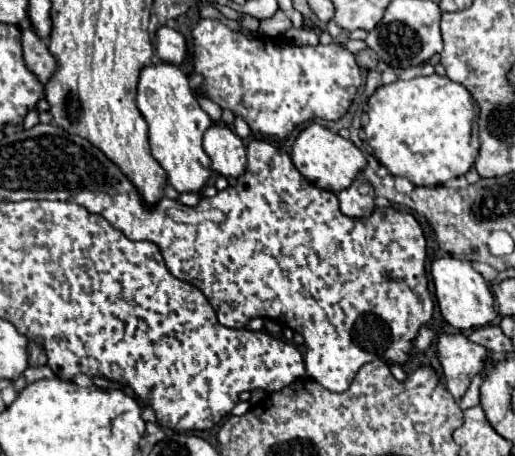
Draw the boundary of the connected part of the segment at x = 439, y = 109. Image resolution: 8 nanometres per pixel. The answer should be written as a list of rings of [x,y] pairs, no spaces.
[[[434,73],[434,75],[428,75],[428,77],[414,77],[414,79],[408,79],[408,81],[398,79],[398,81],[390,83],[390,85],[378,87],[378,89],[370,95],[370,99],[368,99],[368,123],[364,125],[364,133],[366,133],[366,143],[372,147],[372,155],[374,155],[382,165],[386,165],[388,171],[390,171],[394,177],[406,177],[406,179],[410,179],[414,185],[434,187],[434,185],[446,183],[448,179],[454,179],[454,177],[458,177],[458,175],[468,173],[468,169],[474,165],[474,159],[476,159],[480,148],[477,120],[478,111],[472,95],[468,93],[468,89],[466,89],[464,85],[460,85],[460,83],[450,81],[448,77],[442,77],[442,75],[436,75],[436,73]]]

